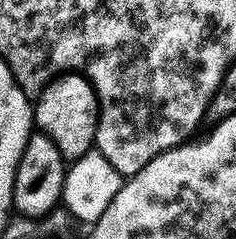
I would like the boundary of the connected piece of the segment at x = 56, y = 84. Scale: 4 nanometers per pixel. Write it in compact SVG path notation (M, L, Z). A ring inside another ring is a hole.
M61 73L52 78L34 101L34 125L58 147L65 162L77 161L82 155L93 152L100 104L92 82L83 73Z

